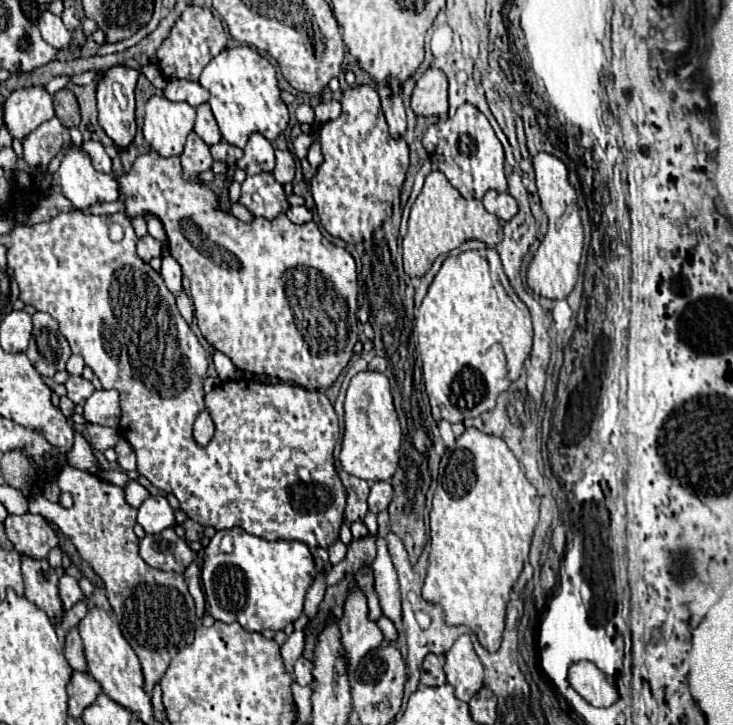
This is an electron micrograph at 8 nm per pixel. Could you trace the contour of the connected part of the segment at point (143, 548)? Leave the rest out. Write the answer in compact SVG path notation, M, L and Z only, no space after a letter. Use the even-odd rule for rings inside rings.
M164 529L158 535L146 535L140 541L140 557L160 571L184 573L184 569L194 561L194 551L186 539L178 537L174 529Z

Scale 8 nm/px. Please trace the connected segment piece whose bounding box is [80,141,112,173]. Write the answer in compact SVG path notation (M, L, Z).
M84 141L80 149L84 149L84 153L88 153L96 171L104 171L104 173L112 171L112 159L108 157L108 153L104 151L100 141Z

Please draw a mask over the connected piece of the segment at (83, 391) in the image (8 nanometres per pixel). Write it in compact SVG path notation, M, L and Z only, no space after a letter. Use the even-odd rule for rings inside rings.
M68 377L66 381L66 389L68 389L68 397L76 403L76 405L84 405L86 399L94 393L94 385L82 377Z

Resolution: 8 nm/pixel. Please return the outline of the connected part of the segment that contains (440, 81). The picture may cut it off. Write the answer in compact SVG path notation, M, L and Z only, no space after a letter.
M428 69L414 87L412 111L416 115L444 115L448 113L448 79L440 69Z

